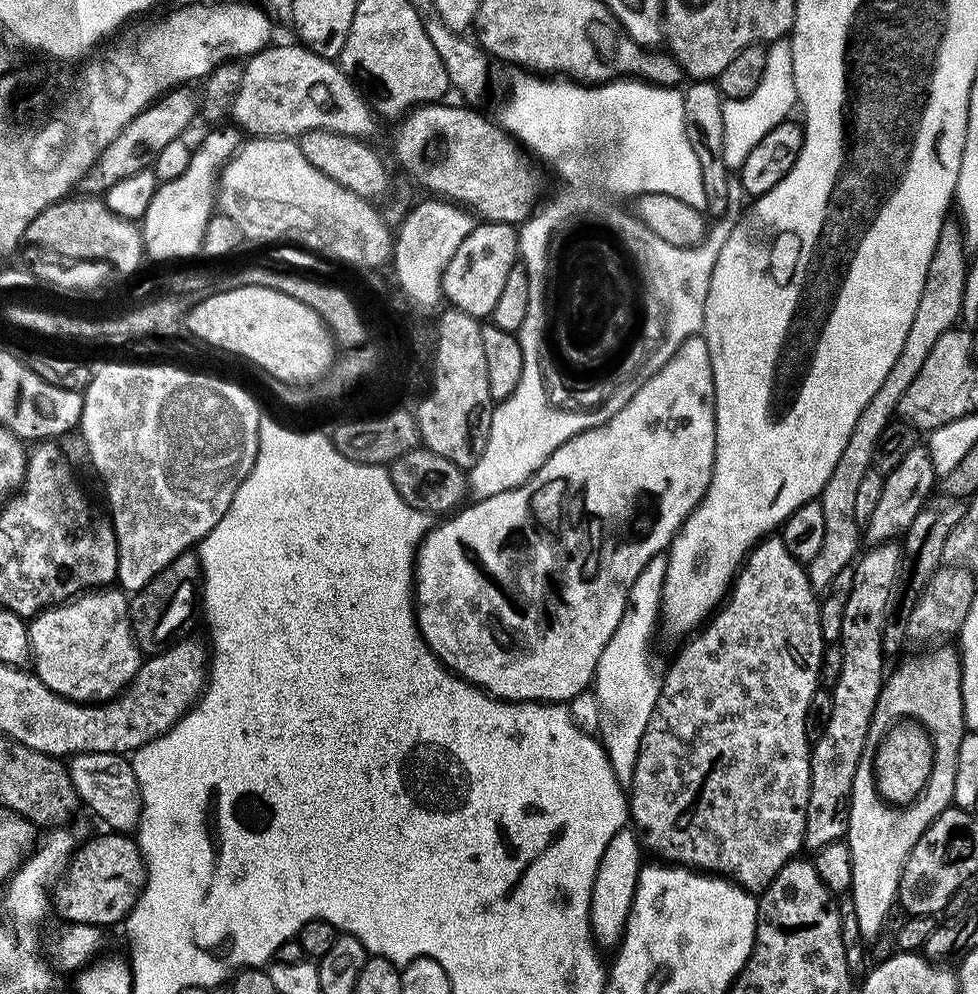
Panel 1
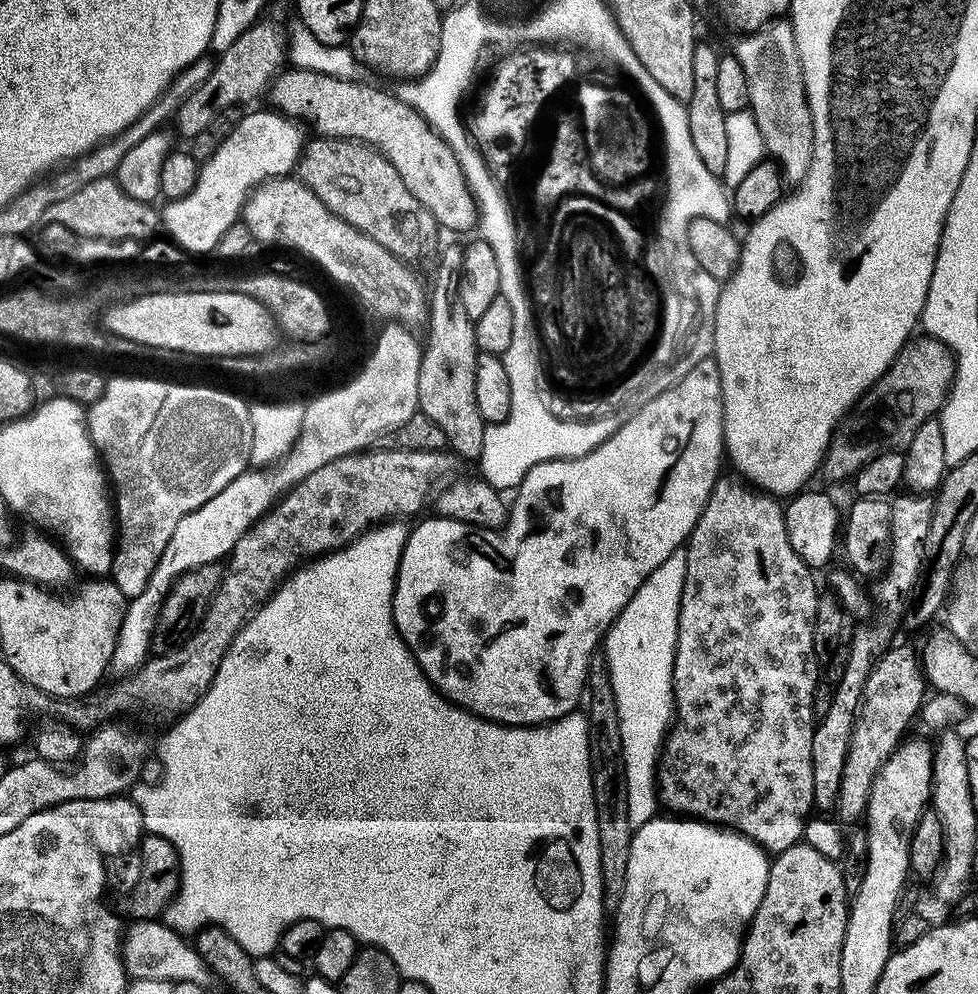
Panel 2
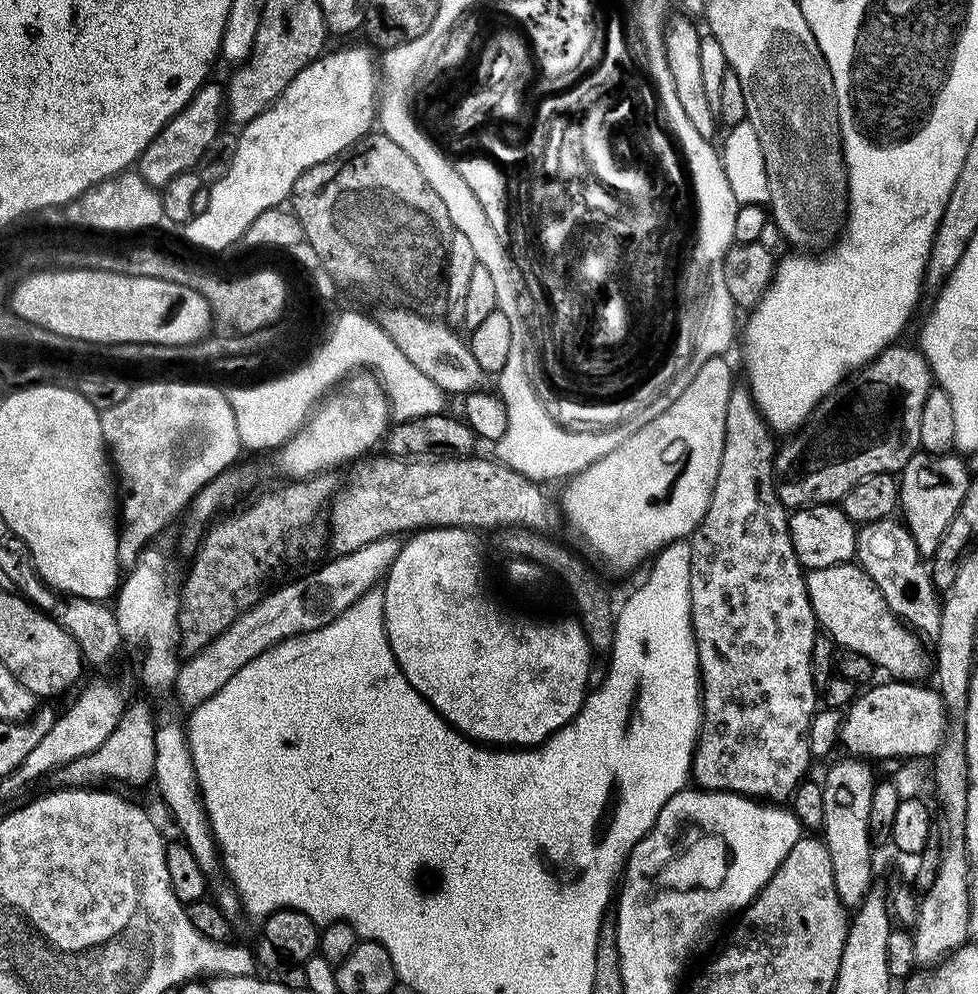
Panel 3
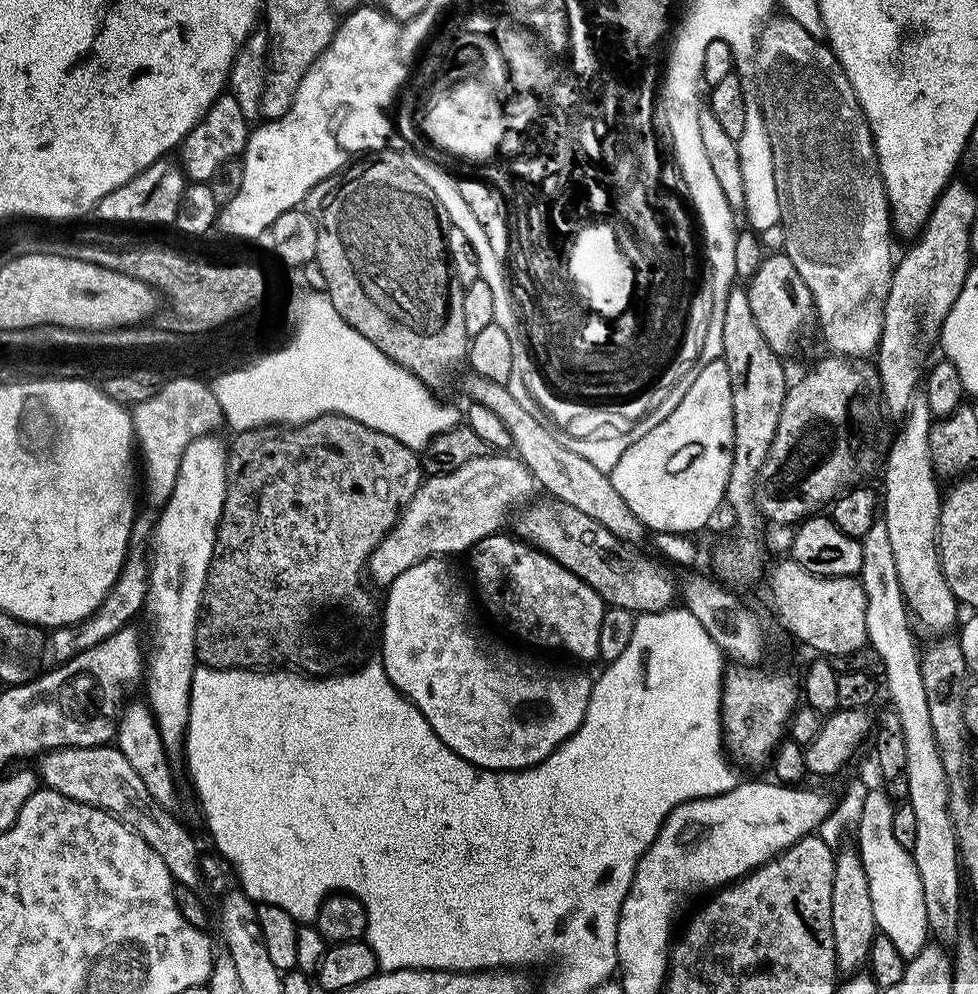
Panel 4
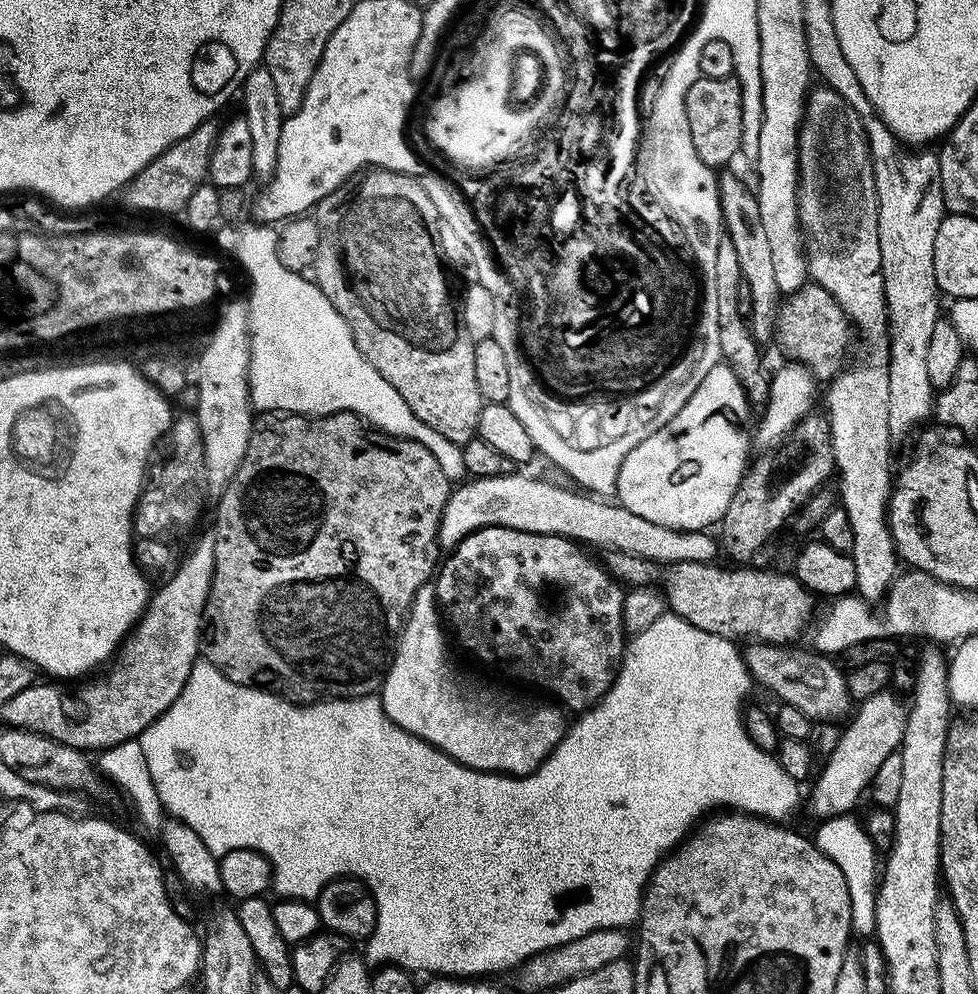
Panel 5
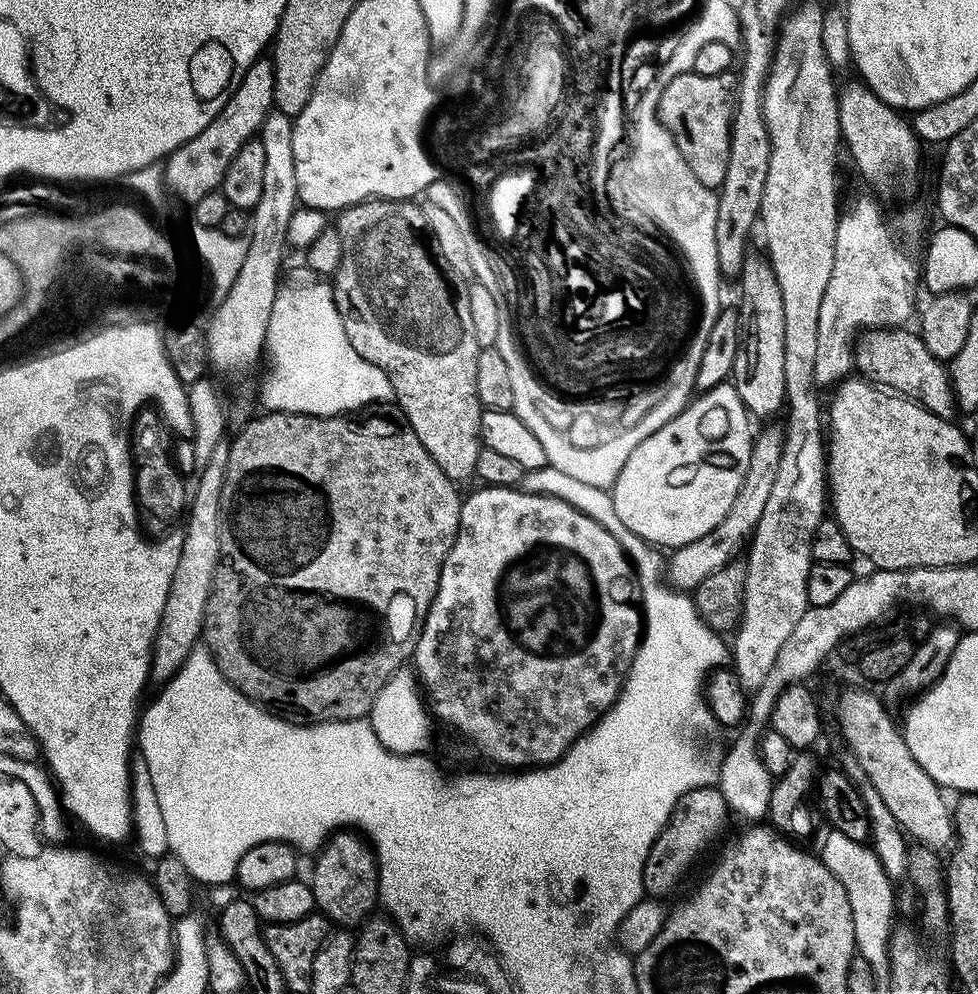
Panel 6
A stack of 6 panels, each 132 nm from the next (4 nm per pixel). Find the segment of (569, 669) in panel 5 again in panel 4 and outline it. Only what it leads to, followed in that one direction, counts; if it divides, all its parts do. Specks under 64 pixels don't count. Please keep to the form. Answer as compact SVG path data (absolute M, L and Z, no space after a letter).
M497 534L482 538L470 549L466 556L469 566L472 567L472 580L476 583L477 593L475 592L475 595L478 597L478 600L478 595L480 595L480 600L484 603L485 610L488 611L490 615L497 616L510 631L517 632L526 643L533 644L536 648L553 648L554 651L565 652L566 655L573 656L576 660L599 661L599 630L601 629L606 605L604 599L598 594L598 590L586 586L586 582L582 582L582 578L578 578L578 574L570 574L570 570L566 570L566 566L554 562L554 558L550 558L545 552L539 552L538 549L533 548L530 544L525 544L523 540L517 538L515 535L504 535L505 534Z

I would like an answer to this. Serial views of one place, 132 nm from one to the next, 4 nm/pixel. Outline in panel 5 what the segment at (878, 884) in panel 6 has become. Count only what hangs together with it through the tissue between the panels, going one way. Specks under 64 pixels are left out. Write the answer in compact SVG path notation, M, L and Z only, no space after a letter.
M852 814L831 816L819 825L820 829L814 833L814 839L816 845L822 850L822 854L826 854L826 858L830 858L830 862L834 862L834 866L838 866L838 870L842 870L842 878L846 878L846 890L850 890L853 933L871 933L876 927L876 897L878 895L878 864L876 868L876 859L878 859L878 853L876 847L870 842L863 823L859 819L856 821L854 817L855 815Z

